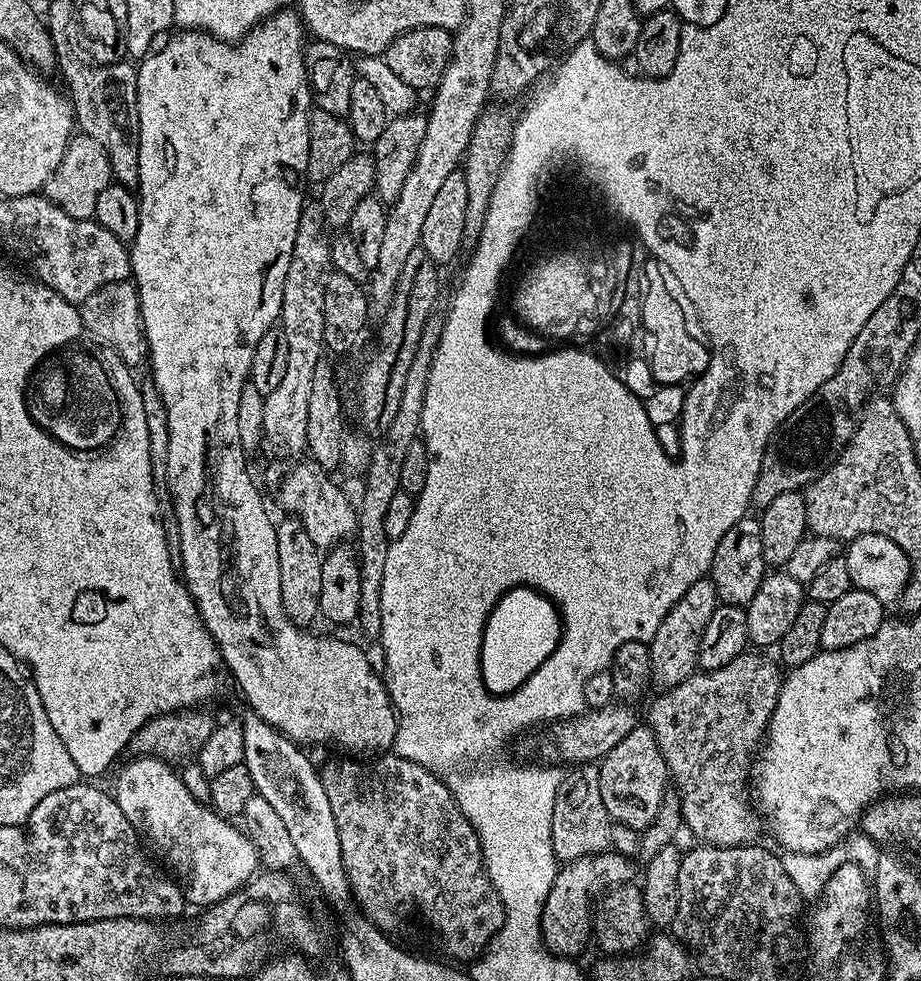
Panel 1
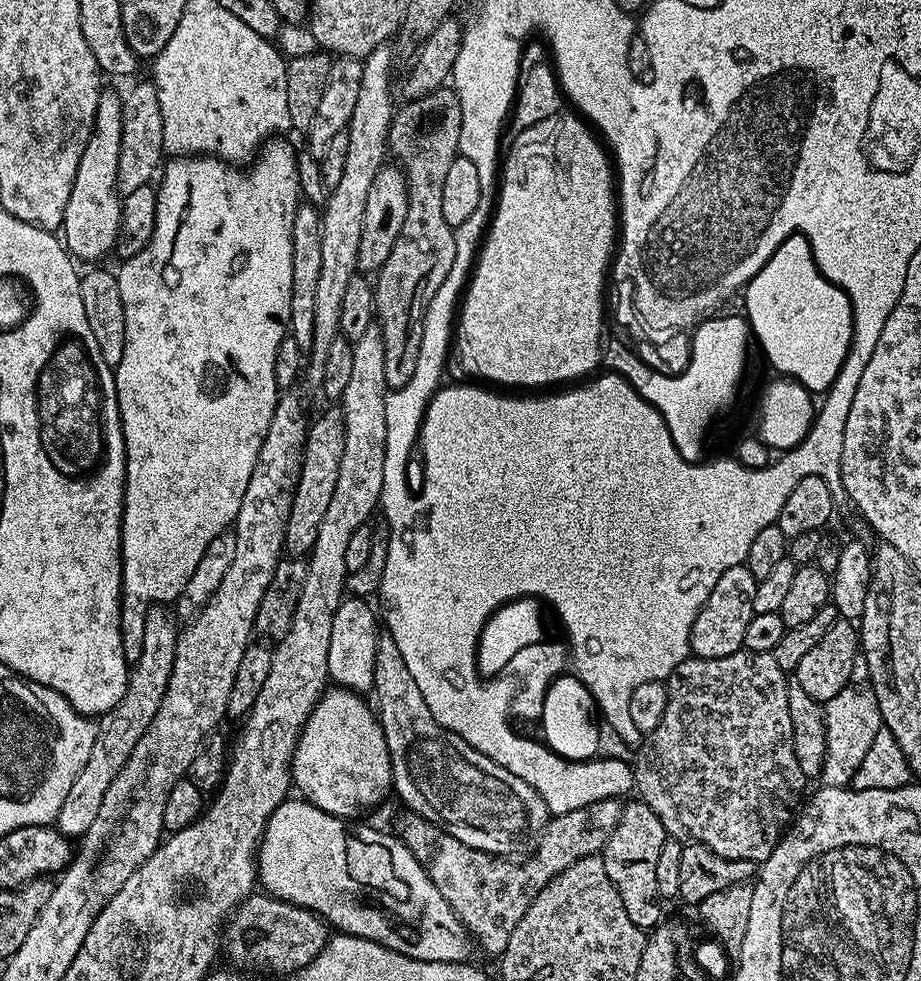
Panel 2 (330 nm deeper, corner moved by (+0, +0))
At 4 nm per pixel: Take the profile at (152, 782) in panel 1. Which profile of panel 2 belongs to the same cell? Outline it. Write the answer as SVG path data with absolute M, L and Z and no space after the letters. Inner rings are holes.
M303 798L283 800L270 814L258 841L256 870L263 891L316 912L337 933L378 942L411 960L463 964L473 959L474 941L454 910L438 894L416 855L395 835L387 836L342 816L331 816Z

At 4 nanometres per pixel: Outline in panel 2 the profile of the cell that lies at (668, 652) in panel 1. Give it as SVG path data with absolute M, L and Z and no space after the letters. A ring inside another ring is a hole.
M747 563L730 566L722 578L718 578L714 590L710 590L710 598L698 610L698 618L694 618L694 626L690 630L690 652L693 657L702 660L717 660L744 648L746 626L750 626L753 618L752 603L757 580L750 574Z

